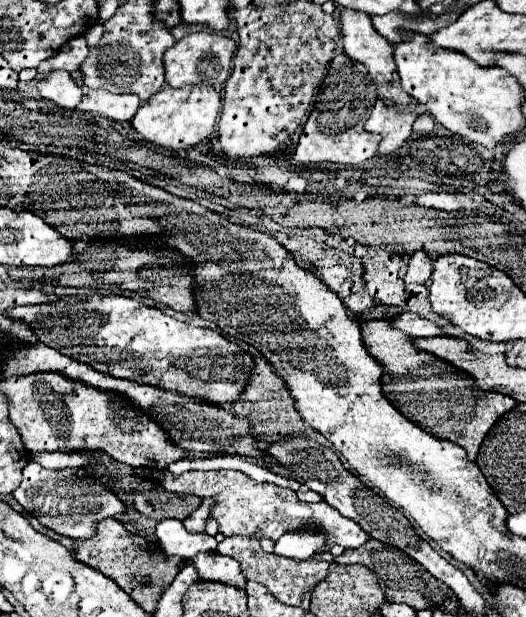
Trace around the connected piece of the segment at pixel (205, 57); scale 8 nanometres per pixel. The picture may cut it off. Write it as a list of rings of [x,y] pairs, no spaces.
[[[199,31],[199,33],[185,35],[165,53],[165,83],[169,87],[207,85],[219,91],[227,81],[227,77],[231,75],[233,55],[235,55],[235,41],[225,37],[223,33]]]

